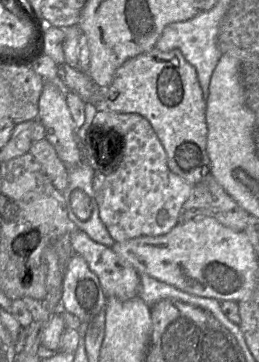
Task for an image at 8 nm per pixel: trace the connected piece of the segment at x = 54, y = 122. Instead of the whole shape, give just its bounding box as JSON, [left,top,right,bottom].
[37,82,83,173]

